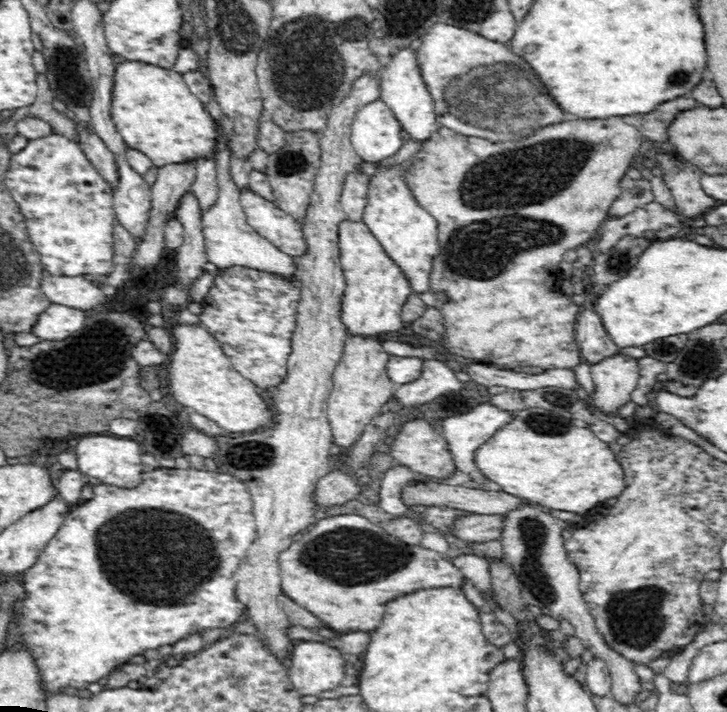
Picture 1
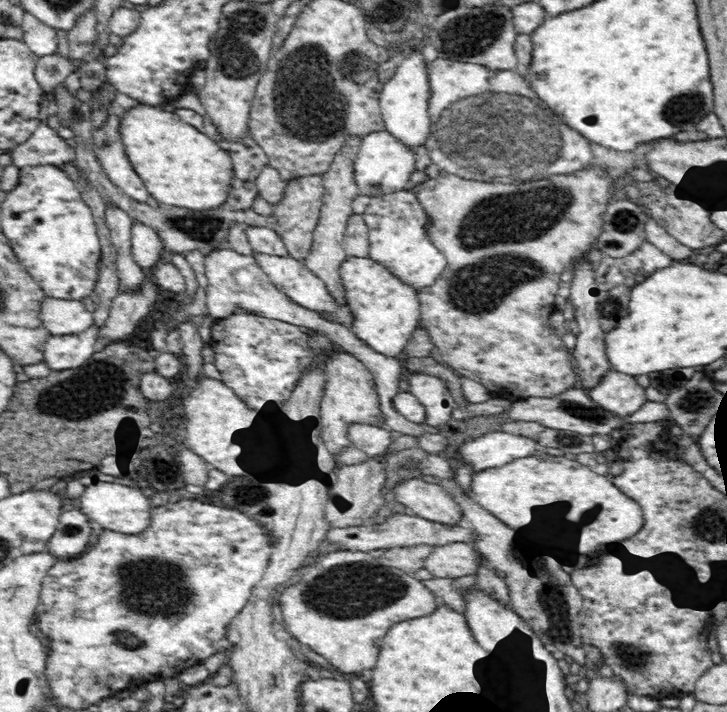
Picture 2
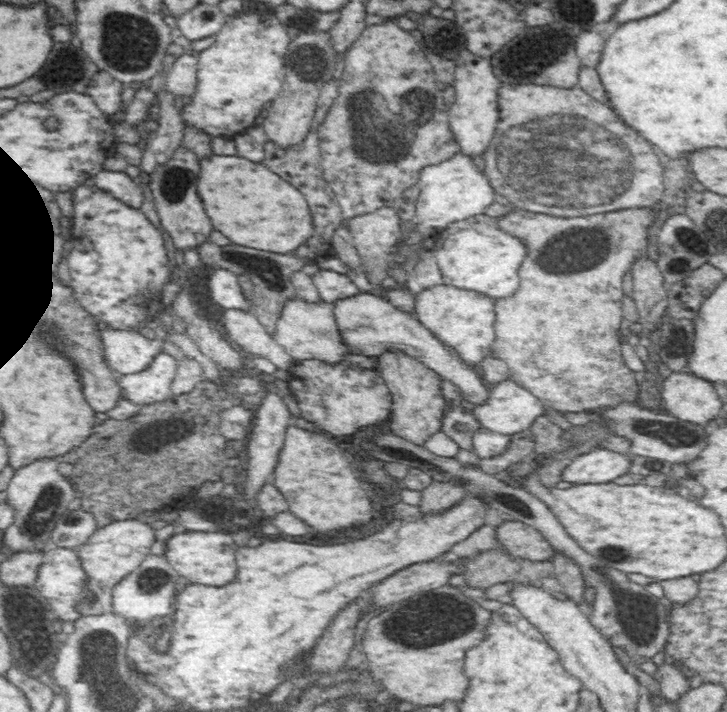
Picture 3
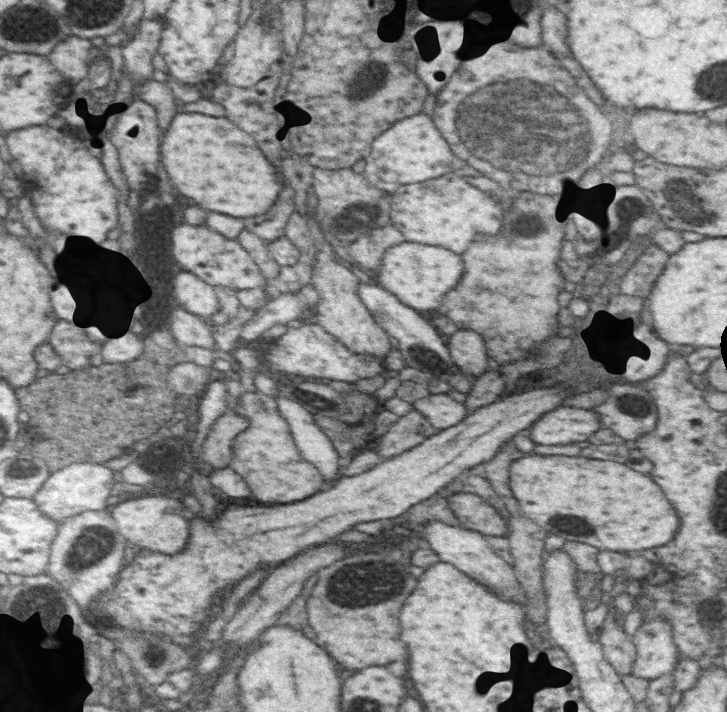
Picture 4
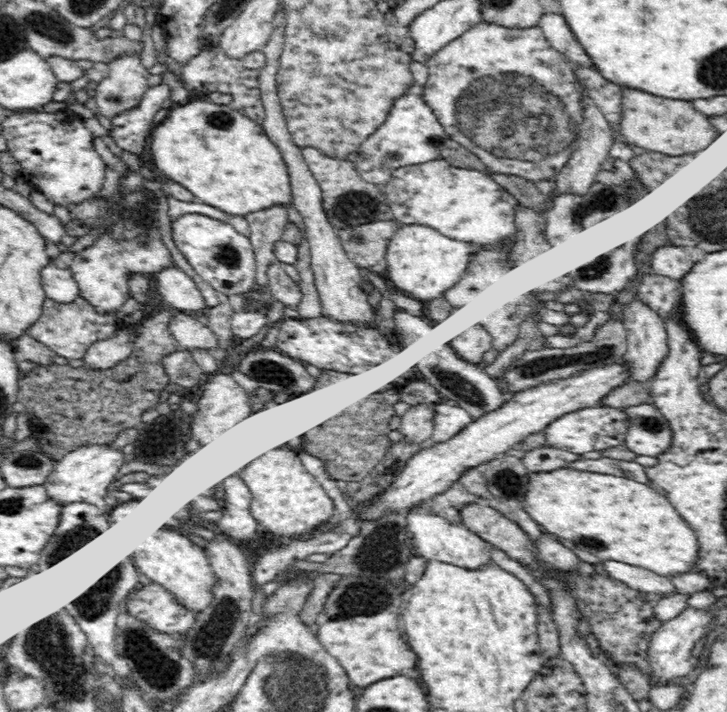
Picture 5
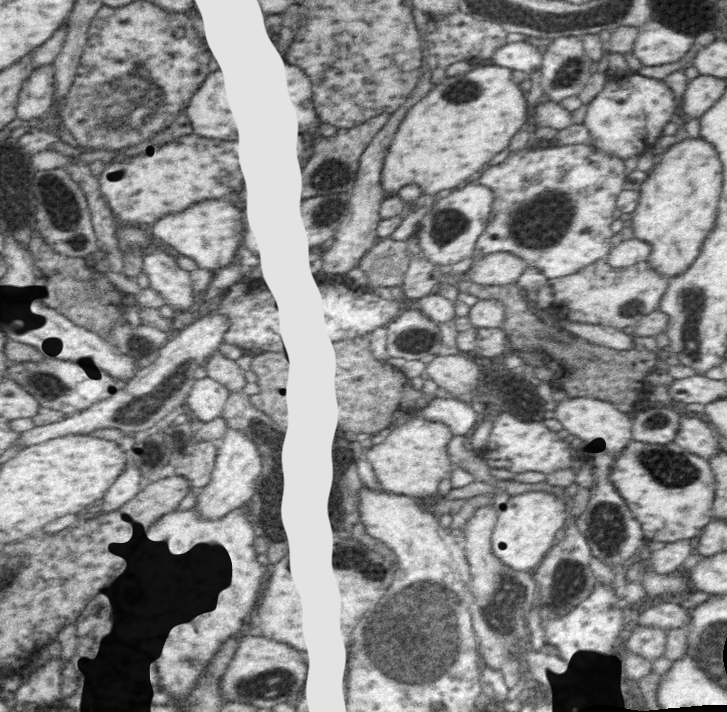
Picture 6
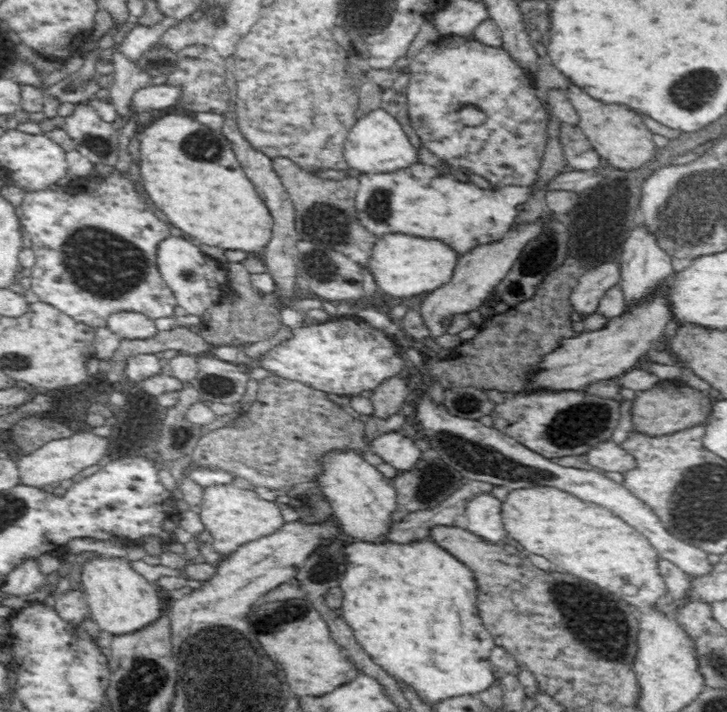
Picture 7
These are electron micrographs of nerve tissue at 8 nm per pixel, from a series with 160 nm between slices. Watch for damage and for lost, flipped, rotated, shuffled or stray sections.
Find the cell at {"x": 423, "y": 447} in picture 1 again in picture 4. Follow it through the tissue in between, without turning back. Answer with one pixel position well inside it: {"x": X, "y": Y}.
{"x": 477, "y": 515}

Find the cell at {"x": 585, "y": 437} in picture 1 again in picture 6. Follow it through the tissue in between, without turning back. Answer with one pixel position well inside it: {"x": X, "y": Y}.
{"x": 43, "y": 483}

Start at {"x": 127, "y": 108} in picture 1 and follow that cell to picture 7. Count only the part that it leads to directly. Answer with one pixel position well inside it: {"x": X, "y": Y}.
{"x": 192, "y": 172}

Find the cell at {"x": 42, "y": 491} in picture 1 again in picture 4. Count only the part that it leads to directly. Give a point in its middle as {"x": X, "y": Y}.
{"x": 84, "y": 486}

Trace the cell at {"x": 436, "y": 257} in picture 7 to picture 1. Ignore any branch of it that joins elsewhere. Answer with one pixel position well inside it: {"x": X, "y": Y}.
{"x": 376, "y": 288}

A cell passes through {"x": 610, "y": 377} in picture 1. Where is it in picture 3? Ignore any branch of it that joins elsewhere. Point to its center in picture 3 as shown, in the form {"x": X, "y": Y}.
{"x": 689, "y": 398}

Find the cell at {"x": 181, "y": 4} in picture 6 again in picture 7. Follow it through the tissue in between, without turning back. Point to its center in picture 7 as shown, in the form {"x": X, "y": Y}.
{"x": 458, "y": 17}

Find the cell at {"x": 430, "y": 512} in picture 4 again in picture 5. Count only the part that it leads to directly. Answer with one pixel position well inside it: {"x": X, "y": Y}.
{"x": 448, "y": 505}

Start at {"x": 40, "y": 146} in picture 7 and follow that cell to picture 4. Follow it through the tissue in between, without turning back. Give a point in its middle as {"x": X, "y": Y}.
{"x": 72, "y": 195}

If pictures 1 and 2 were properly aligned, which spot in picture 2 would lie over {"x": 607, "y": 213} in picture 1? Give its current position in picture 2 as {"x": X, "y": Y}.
{"x": 607, "y": 246}

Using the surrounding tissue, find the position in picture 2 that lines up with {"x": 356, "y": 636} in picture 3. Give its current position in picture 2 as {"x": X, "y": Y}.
{"x": 272, "y": 604}

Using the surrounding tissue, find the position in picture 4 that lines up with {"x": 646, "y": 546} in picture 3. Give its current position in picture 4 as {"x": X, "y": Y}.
{"x": 591, "y": 512}

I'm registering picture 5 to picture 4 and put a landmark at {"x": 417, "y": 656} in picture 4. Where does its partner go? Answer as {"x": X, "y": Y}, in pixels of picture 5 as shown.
{"x": 421, "y": 663}

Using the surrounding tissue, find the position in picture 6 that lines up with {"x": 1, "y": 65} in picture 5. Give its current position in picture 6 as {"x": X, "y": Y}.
{"x": 686, "y": 27}

